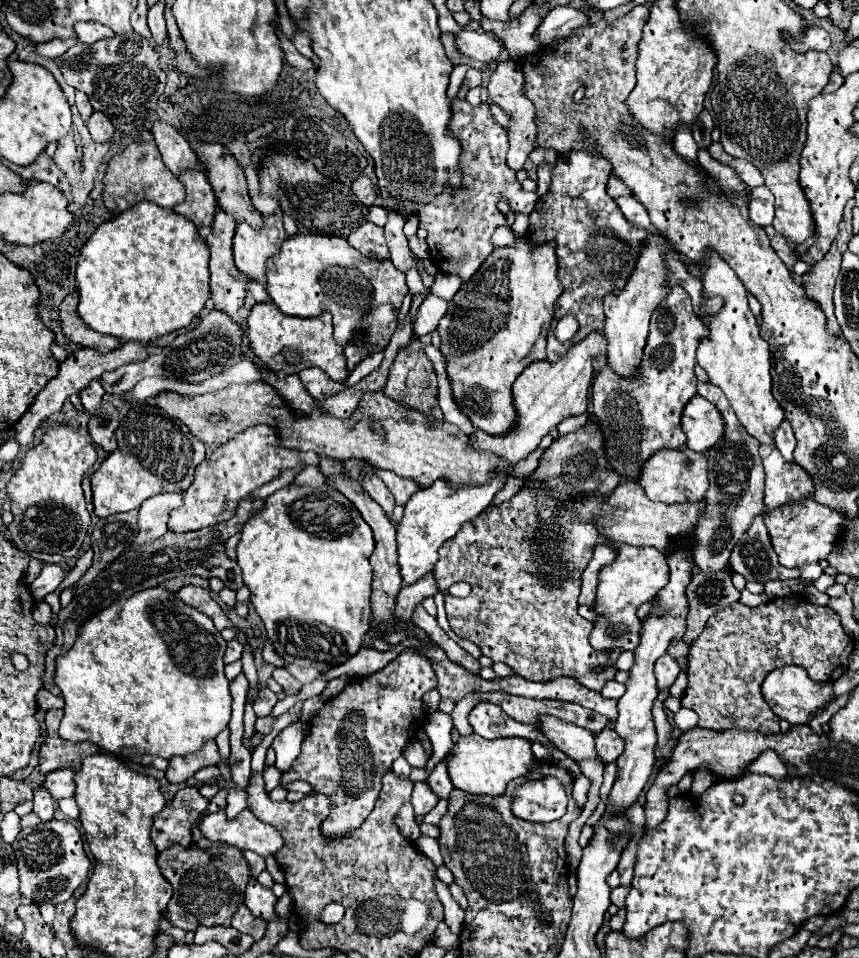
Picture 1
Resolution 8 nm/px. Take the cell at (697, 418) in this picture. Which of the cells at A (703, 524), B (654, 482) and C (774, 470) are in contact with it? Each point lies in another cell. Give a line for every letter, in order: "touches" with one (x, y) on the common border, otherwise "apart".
A: touches (720, 418)
B: touches (693, 450)
C: apart

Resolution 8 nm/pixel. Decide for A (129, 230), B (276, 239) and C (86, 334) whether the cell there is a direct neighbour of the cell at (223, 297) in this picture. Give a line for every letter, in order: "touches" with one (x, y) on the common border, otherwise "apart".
A: touches (208, 268)
B: touches (233, 256)
C: apart

